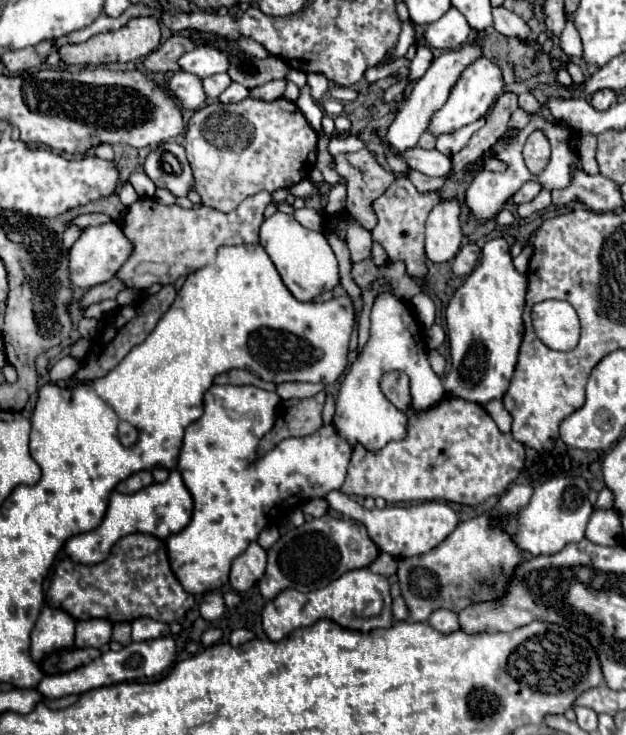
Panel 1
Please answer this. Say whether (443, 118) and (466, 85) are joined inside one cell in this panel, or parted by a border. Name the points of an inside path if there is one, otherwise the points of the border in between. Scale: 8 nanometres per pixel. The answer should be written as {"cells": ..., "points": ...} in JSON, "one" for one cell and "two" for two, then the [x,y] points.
{"cells":"one","points":[[463,98]]}

